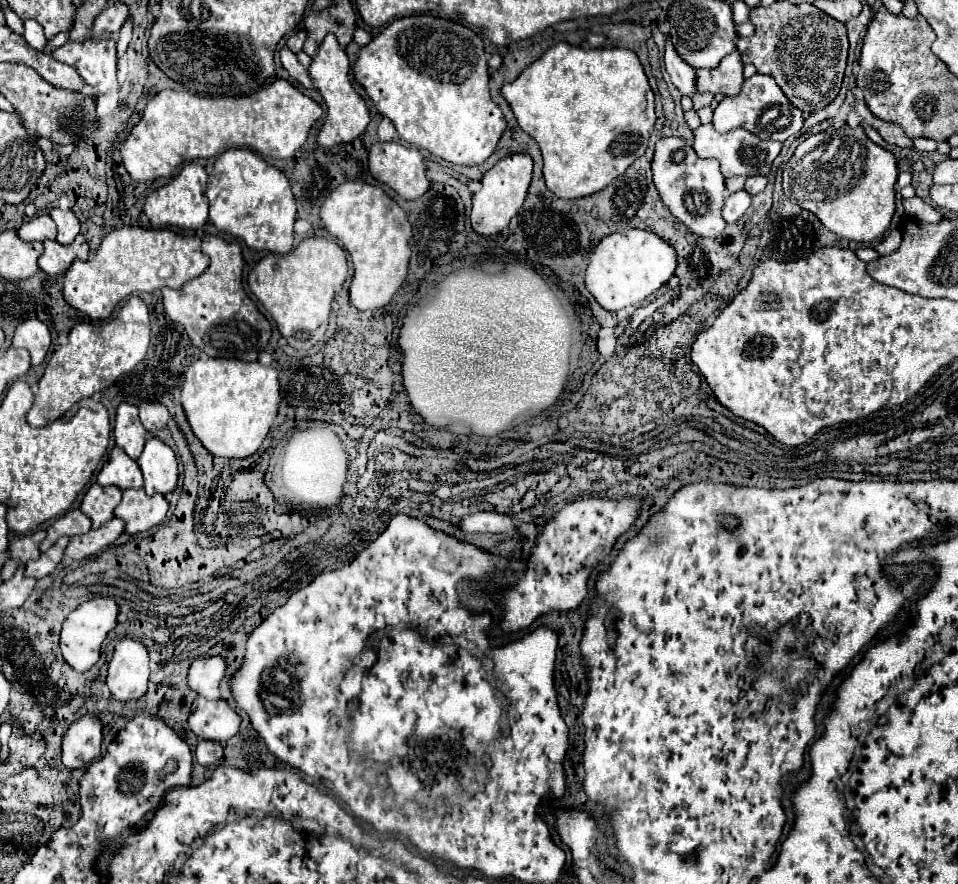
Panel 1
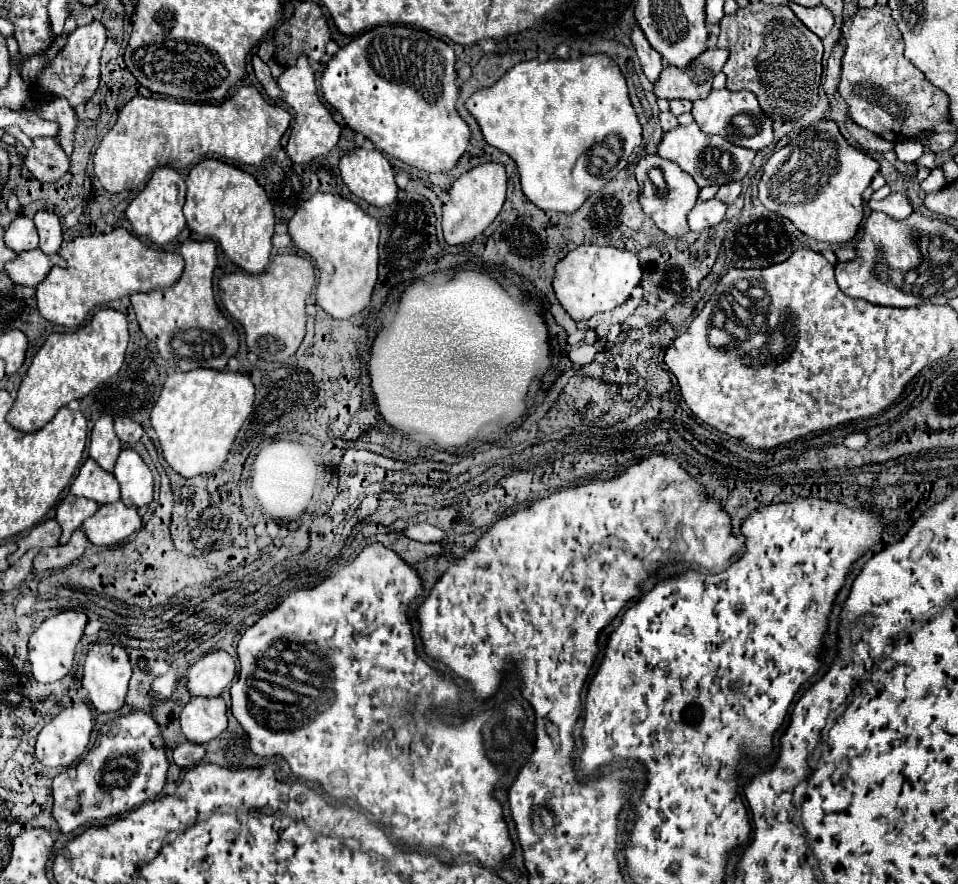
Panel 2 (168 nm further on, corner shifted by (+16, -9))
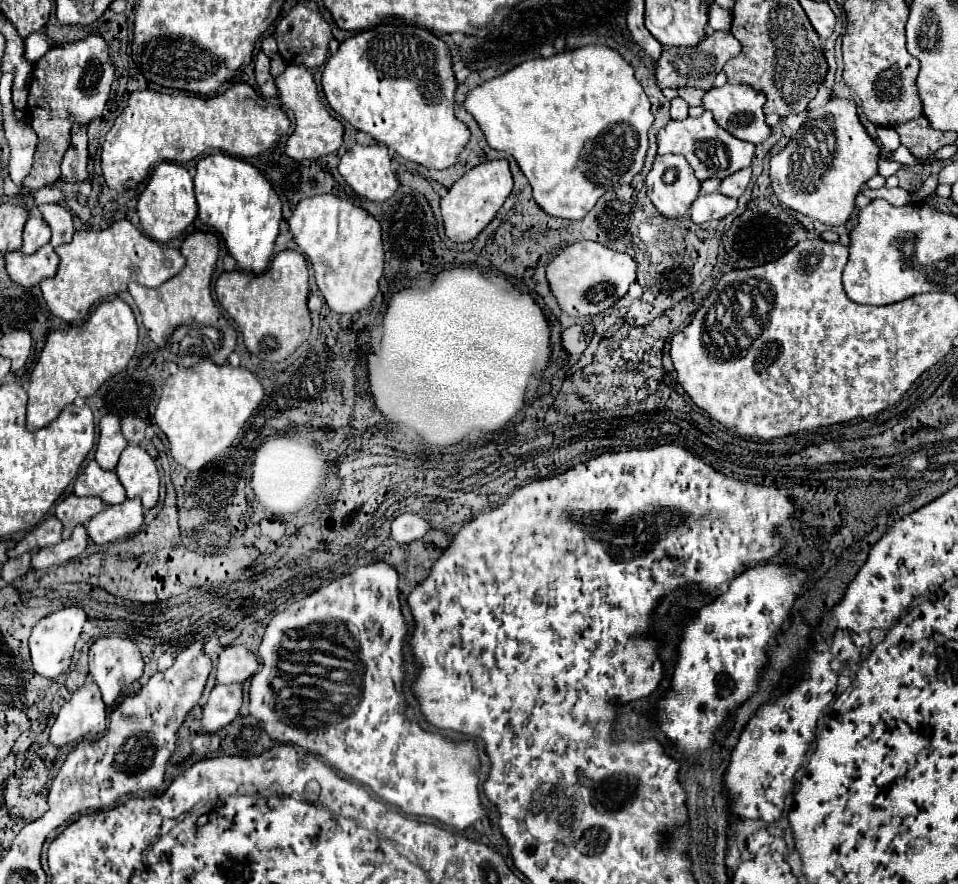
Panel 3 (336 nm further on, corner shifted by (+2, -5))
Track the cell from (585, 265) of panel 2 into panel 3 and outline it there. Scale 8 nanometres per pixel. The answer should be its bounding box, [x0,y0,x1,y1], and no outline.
[546,242,636,318]

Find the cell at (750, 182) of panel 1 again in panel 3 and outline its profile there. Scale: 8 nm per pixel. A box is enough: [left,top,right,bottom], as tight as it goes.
[720,168,752,198]

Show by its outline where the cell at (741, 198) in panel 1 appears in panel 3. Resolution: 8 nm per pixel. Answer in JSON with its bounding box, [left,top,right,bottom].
[690,194,736,224]

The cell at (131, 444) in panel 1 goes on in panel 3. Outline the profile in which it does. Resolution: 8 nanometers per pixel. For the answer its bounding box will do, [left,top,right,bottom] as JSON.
[94,414,128,470]

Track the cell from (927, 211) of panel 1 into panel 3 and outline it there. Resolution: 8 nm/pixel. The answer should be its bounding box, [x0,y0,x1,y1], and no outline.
[860,188,912,206]

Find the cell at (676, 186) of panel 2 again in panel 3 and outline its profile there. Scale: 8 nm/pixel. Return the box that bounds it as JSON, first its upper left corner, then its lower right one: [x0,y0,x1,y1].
[646,156,700,218]

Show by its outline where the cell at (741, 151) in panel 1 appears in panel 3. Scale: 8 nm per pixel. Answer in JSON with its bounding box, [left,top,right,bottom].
[656,112,754,180]

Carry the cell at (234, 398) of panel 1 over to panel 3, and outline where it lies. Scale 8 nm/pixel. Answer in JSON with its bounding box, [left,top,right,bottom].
[154,360,264,472]

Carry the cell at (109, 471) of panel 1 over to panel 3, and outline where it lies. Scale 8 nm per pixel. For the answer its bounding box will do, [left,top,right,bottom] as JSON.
[74,460,126,504]

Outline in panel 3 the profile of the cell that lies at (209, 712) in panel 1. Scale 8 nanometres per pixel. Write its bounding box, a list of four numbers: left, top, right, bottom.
[202,684,242,732]

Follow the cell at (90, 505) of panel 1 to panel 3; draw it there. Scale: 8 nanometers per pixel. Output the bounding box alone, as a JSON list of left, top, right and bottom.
[54,496,104,538]

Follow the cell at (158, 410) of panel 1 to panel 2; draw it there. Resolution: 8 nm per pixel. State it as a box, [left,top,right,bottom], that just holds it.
[114,418,144,444]

